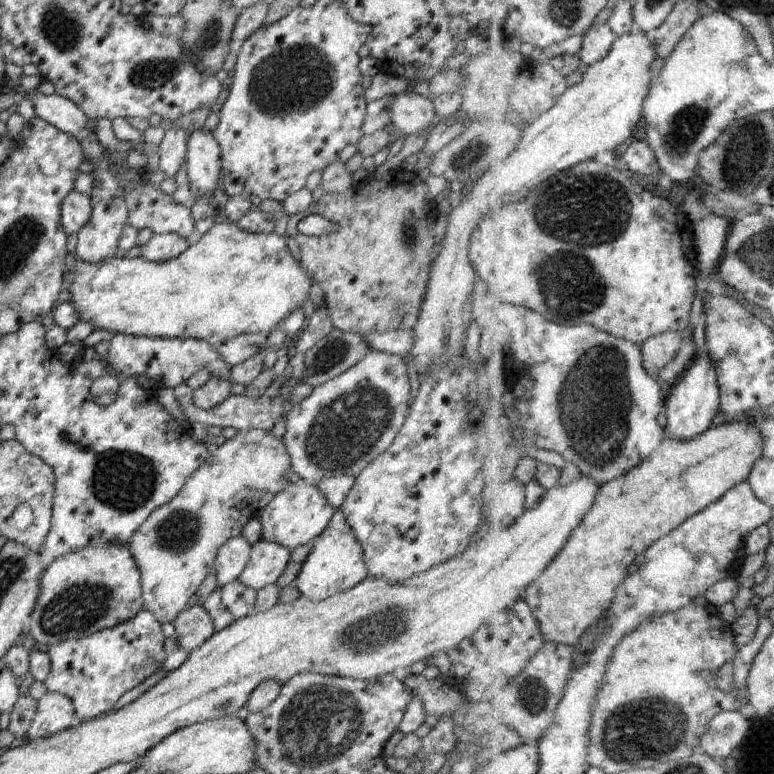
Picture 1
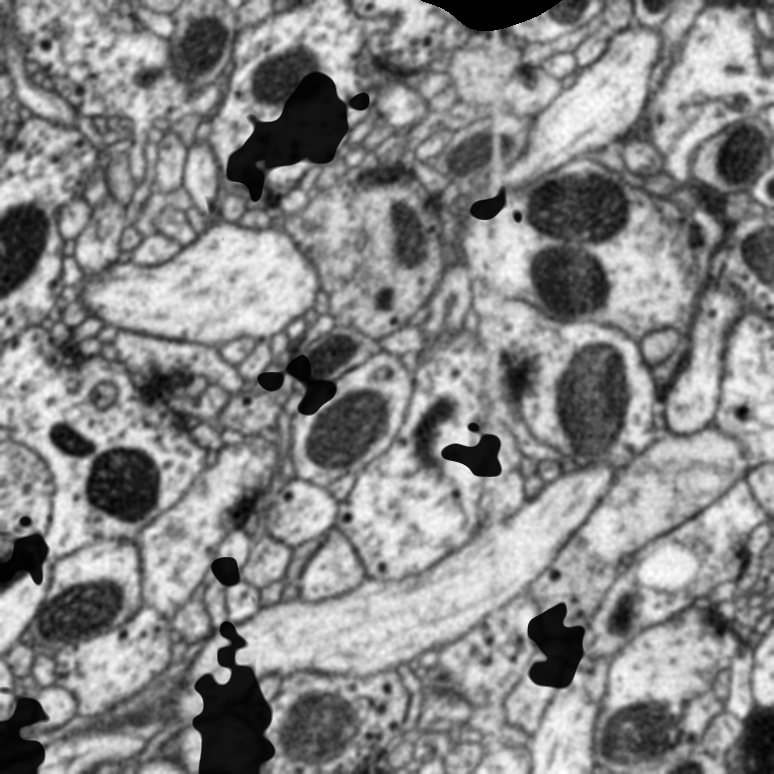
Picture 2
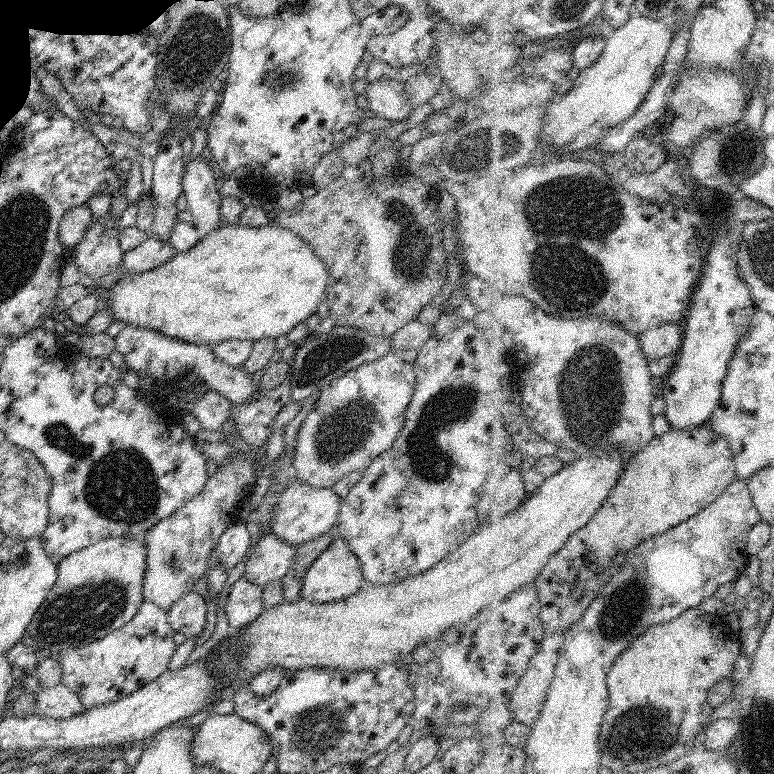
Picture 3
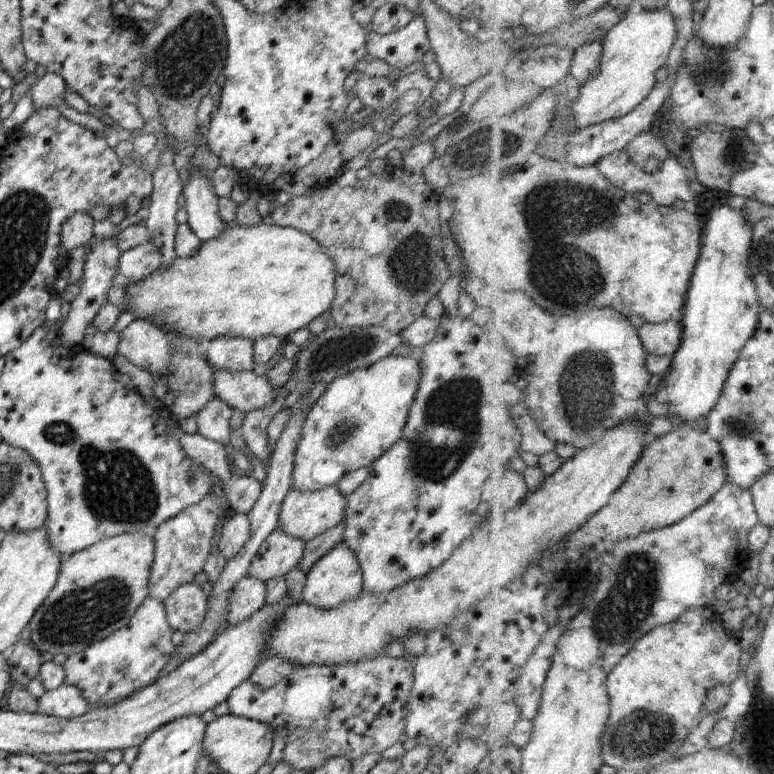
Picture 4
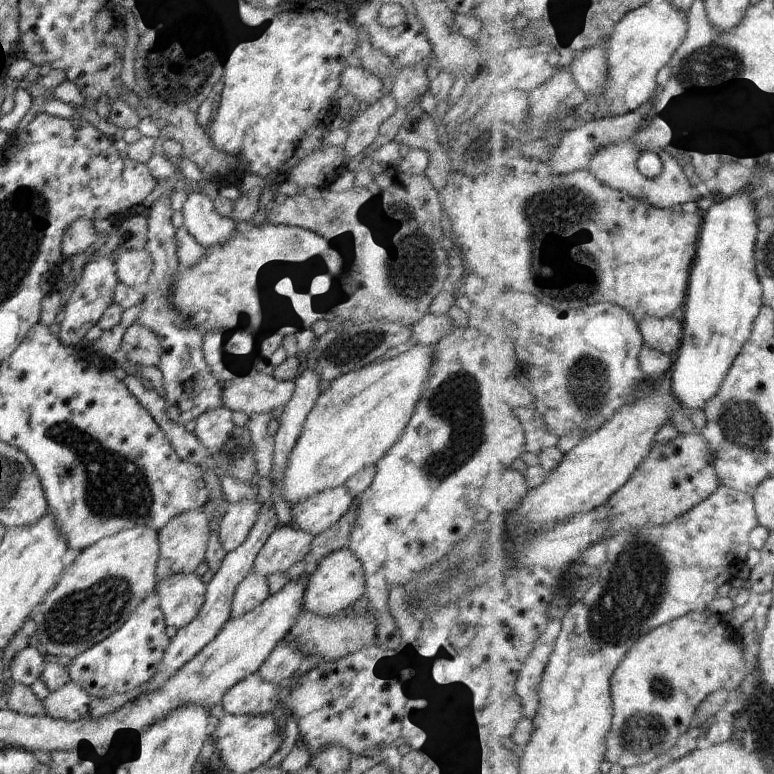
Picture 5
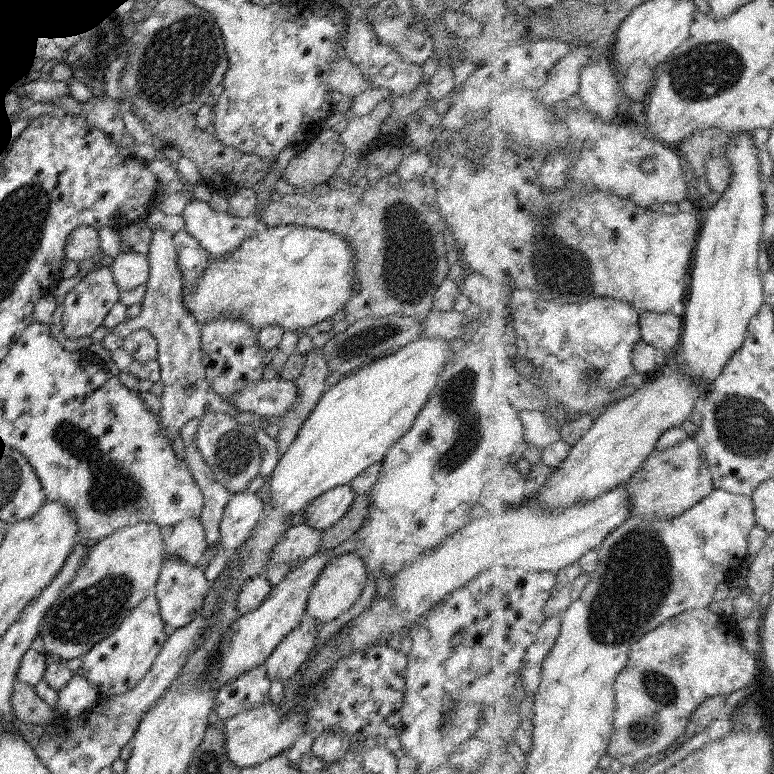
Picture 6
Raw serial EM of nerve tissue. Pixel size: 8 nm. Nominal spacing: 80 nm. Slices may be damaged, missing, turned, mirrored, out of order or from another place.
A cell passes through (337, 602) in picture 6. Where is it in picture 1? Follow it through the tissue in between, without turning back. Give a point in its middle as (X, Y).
(336, 564)

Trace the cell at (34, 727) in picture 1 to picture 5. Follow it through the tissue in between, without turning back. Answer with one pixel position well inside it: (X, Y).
(71, 703)

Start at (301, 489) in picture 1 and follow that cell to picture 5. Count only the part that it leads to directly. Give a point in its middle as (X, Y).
(317, 513)

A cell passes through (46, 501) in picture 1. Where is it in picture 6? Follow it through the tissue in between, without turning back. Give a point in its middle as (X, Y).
(0, 484)

